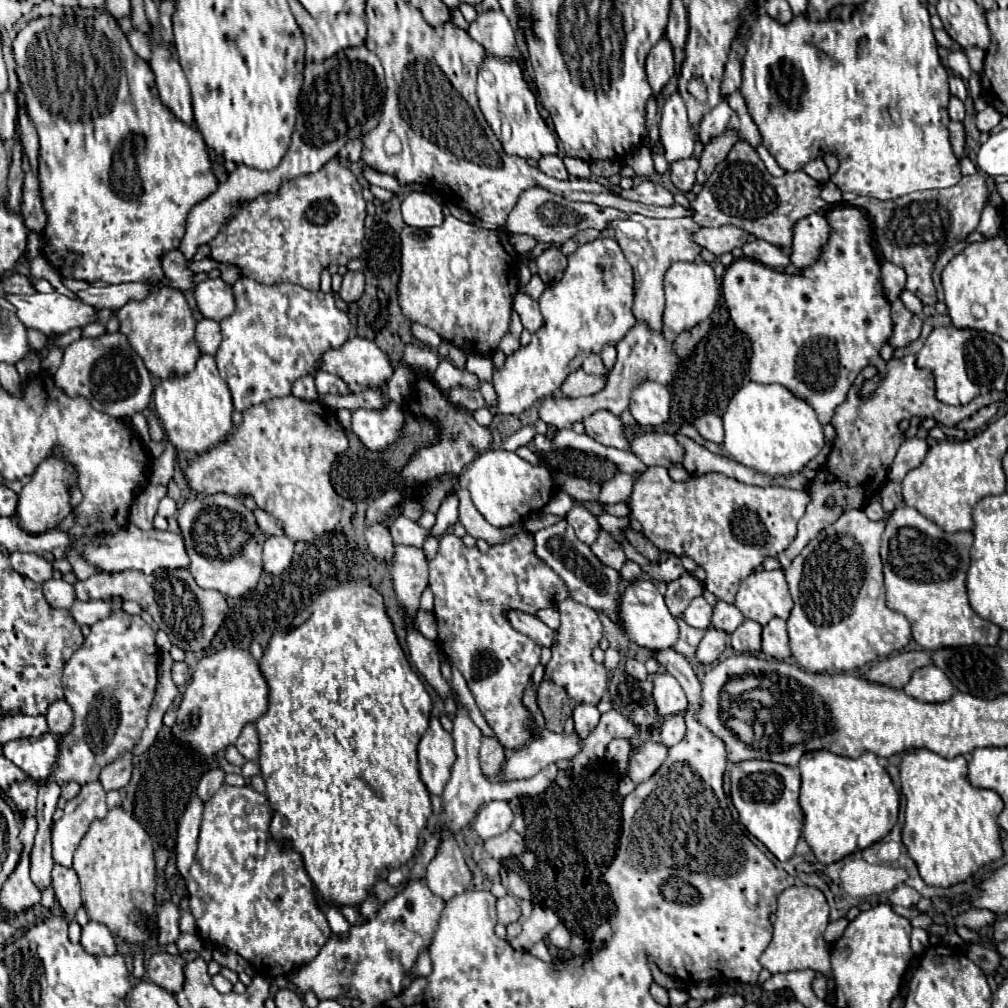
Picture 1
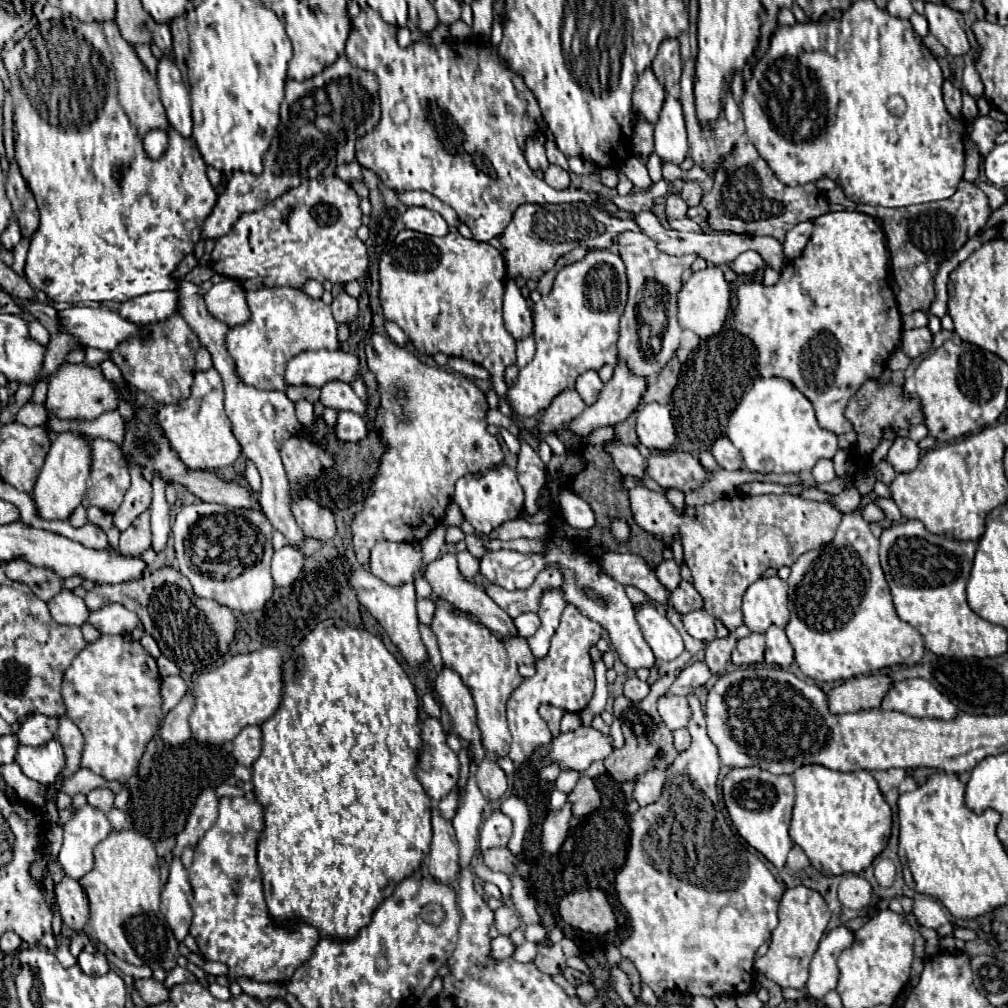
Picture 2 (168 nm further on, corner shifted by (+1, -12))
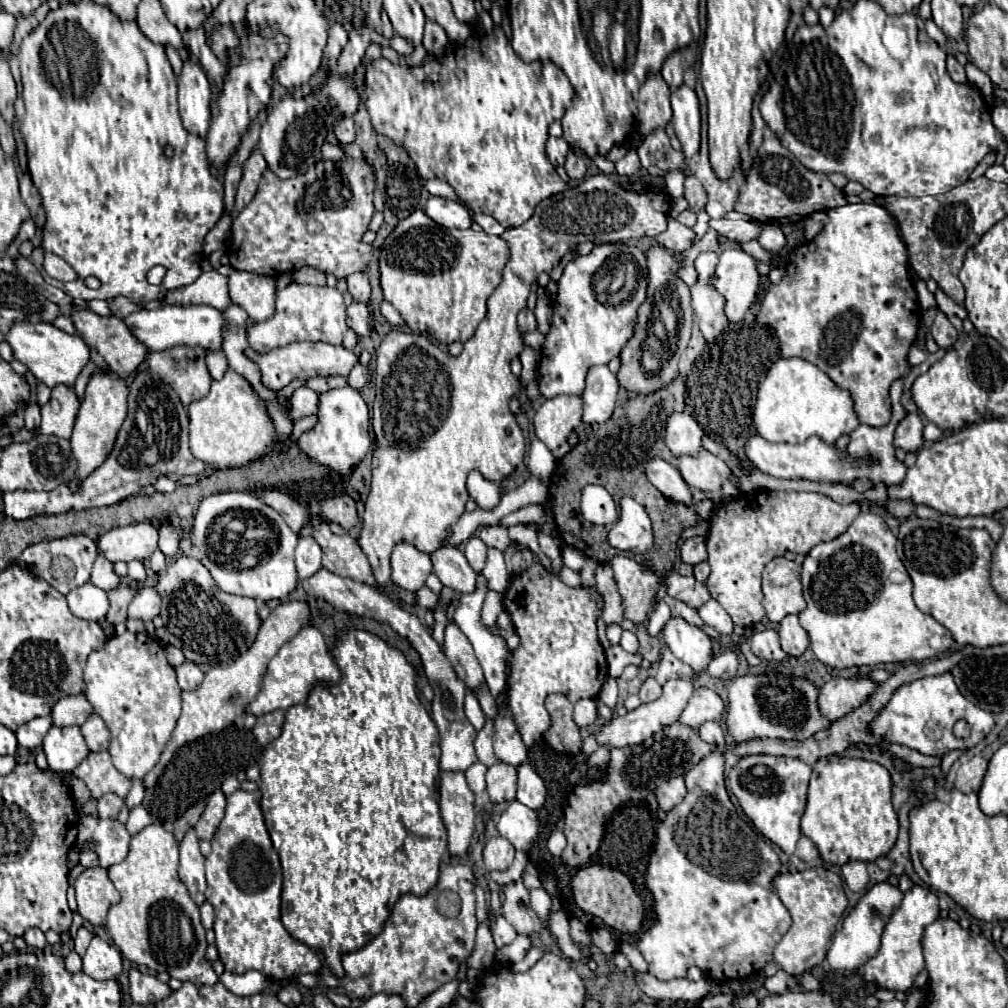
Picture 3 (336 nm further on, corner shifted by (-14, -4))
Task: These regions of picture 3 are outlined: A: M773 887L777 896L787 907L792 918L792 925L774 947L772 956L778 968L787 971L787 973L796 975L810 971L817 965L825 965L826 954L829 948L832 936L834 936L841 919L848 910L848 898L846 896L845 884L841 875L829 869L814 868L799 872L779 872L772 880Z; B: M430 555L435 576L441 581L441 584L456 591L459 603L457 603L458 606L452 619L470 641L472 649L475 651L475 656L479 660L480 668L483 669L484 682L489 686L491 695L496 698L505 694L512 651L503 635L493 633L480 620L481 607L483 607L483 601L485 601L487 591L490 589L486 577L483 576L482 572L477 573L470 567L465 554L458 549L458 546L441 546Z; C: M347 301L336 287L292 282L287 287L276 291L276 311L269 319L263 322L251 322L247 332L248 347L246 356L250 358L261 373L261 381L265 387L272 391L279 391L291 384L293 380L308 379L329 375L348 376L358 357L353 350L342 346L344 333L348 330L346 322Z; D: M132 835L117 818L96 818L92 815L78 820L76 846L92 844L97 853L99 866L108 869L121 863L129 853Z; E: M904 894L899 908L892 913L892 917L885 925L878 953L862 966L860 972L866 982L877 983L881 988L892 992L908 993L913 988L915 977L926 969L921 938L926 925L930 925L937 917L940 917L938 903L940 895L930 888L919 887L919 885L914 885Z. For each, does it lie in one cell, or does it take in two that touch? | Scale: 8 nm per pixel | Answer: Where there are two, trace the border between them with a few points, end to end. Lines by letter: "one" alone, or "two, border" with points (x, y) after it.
A: one
B: two, border (478, 573), (475, 578), (474, 589), (471, 592), (457, 595)
C: two, border (248, 346), (257, 352), (267, 352), (297, 340), (320, 340), (341, 346)
D: one
E: one

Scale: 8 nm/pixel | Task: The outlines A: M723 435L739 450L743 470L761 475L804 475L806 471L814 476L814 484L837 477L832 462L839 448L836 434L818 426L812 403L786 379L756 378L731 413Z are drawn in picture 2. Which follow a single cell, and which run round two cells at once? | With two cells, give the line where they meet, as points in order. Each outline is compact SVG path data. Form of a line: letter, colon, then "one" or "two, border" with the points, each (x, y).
A: two, border (831, 460), (829, 458), (820, 458), (809, 473)

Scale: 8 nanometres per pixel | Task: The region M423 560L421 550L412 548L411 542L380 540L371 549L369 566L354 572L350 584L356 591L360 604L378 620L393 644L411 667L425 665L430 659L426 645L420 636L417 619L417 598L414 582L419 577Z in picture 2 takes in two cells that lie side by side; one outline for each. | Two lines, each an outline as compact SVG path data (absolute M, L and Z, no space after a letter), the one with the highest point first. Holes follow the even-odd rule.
M380 540L371 549L368 570L388 585L400 586L404 583L415 582L419 577L419 568L423 560L421 550L412 548L411 542L393 542Z
M368 567L354 572L350 577L350 584L356 591L360 604L378 620L380 626L389 635L393 644L411 667L425 665L430 659L426 645L420 636L419 621L417 619L417 598L414 582L404 583L400 586L388 585L375 577Z

